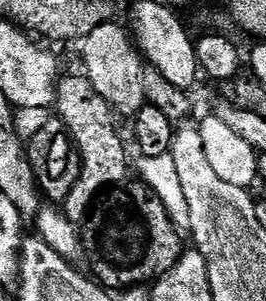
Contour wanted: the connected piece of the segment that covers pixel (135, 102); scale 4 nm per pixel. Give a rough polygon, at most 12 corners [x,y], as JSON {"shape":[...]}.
{"shape":[[125,25],[84,40],[85,77],[119,115],[140,106],[144,59]]}

